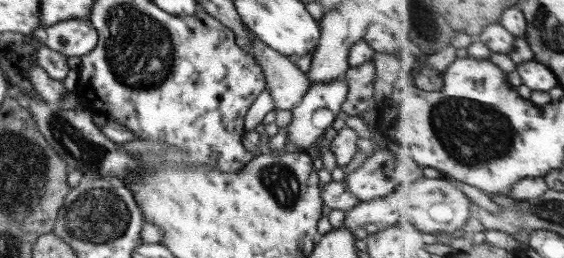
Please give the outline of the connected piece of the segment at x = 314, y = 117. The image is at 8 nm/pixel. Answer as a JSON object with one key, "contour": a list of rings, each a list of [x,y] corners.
{"contour":[[[343,75],[335,81],[310,86],[291,110],[292,121],[284,128],[286,142],[294,143],[298,150],[308,149],[322,137],[324,129],[330,128],[335,118],[341,116],[340,105],[346,93]]]}

